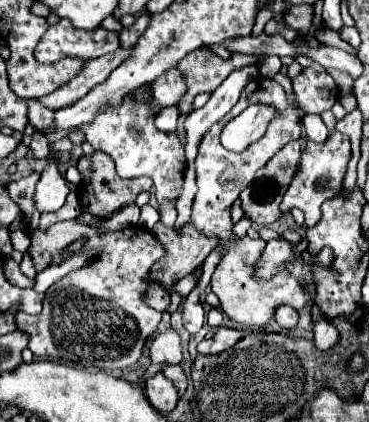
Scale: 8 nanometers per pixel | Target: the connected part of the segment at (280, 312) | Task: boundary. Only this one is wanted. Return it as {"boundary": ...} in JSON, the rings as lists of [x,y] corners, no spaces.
{"boundary":[[[283,305],[283,307],[279,307],[279,309],[275,311],[275,321],[277,321],[283,329],[295,329],[297,319],[299,319],[299,313],[297,313],[293,307]]]}

